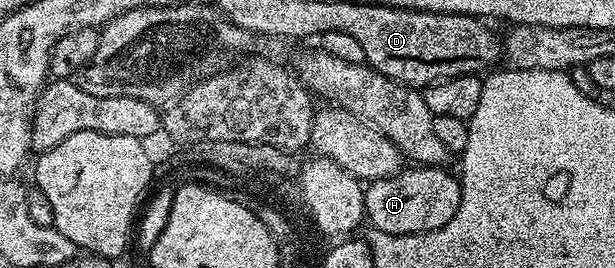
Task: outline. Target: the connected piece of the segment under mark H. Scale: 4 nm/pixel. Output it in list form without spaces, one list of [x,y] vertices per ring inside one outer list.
[[[408,166],[395,175],[370,180],[363,195],[366,222],[371,222],[374,230],[390,235],[420,235],[441,229],[453,221],[453,213],[461,205],[458,178],[443,167]]]

